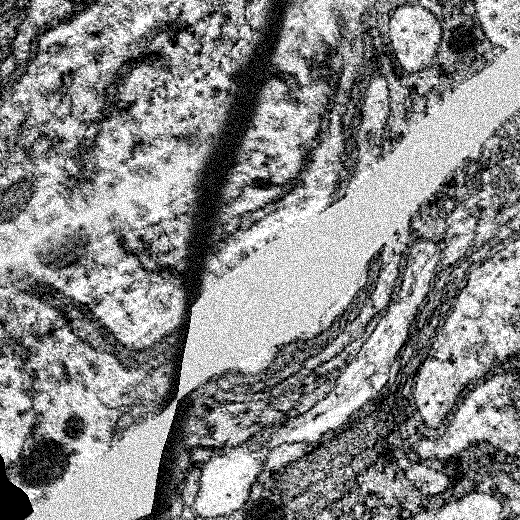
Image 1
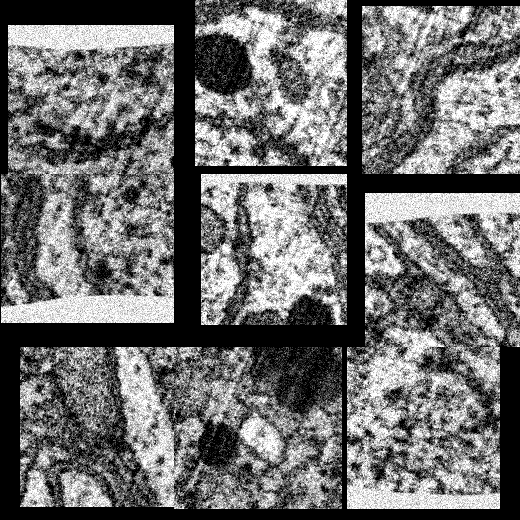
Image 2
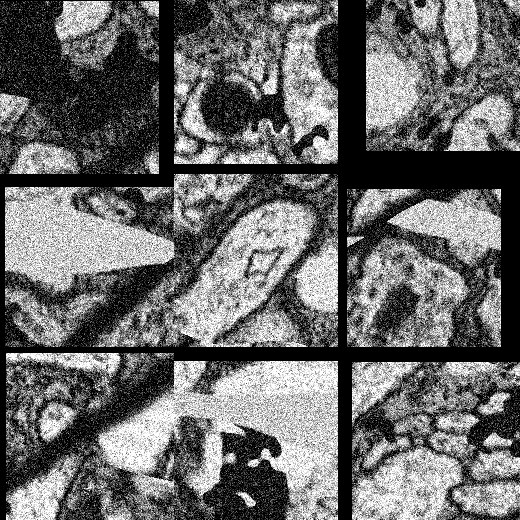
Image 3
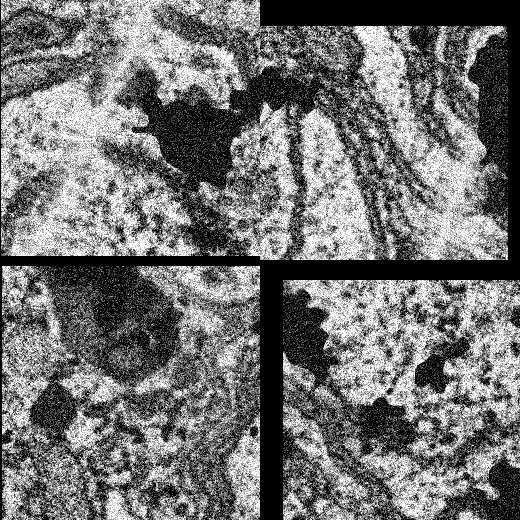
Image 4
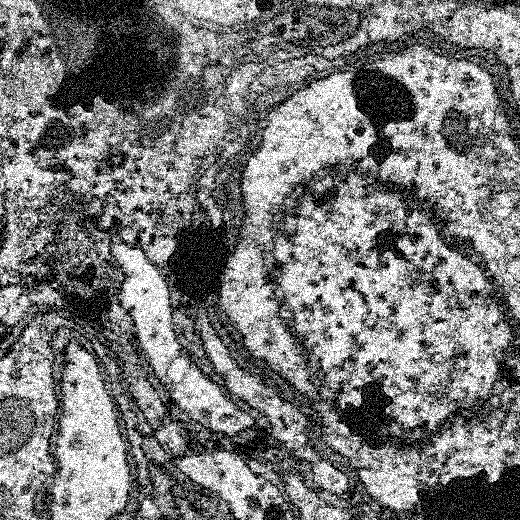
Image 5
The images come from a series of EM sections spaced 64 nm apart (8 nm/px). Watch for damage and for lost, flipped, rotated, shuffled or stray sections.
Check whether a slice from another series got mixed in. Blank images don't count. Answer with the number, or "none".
3

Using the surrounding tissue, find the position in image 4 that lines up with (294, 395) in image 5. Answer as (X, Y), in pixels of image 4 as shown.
(320, 405)

